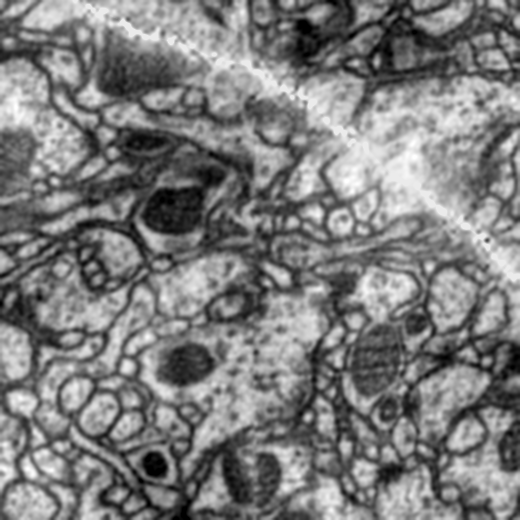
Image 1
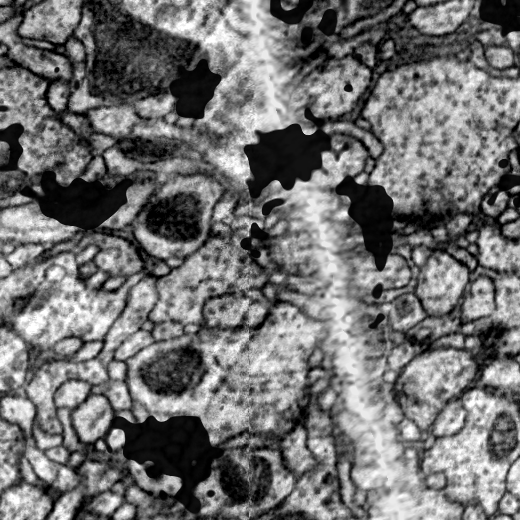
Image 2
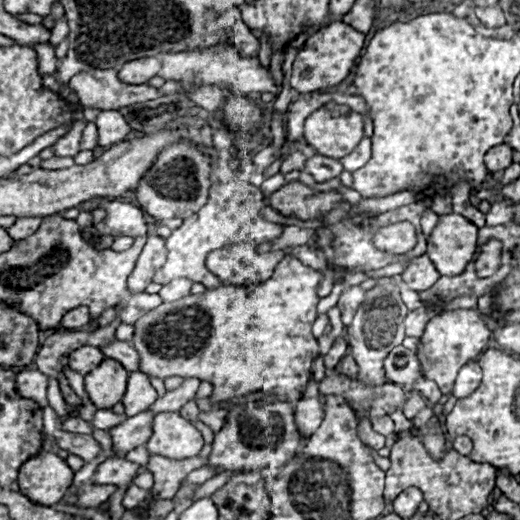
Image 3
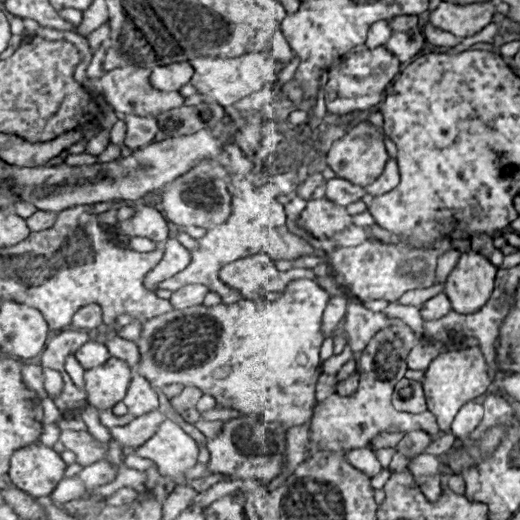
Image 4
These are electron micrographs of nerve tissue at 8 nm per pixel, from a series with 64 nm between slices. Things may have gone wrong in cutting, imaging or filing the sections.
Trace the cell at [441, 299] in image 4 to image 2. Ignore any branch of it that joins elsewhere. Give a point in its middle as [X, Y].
[407, 313]

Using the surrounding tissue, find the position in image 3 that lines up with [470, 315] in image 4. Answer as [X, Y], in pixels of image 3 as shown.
[458, 277]

